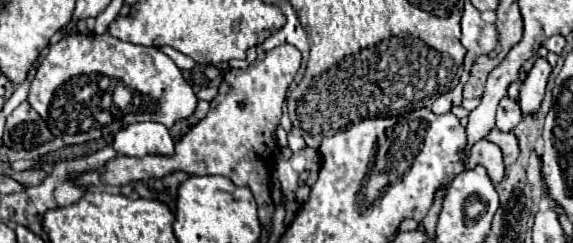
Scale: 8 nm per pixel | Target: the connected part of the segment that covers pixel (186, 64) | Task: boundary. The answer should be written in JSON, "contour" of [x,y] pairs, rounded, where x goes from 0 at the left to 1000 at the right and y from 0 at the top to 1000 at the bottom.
{"contour":[[[286,193],[286,202],[279,202],[279,210],[286,210],[318,292],[335,292],[339,284],[339,251],[332,243],[332,235],[325,235],[325,226],[318,226],[314,210],[307,210],[307,202],[300,202],[300,193]]]}

